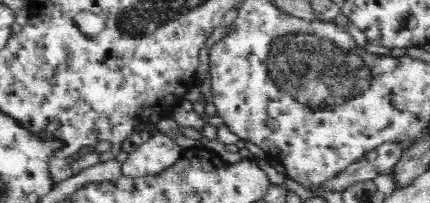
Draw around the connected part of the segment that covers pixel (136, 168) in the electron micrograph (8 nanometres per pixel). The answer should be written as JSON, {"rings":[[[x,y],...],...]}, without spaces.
{"rings":[[[164,133],[144,139],[122,166],[122,175],[144,177],[163,172],[182,157],[184,150]]]}

